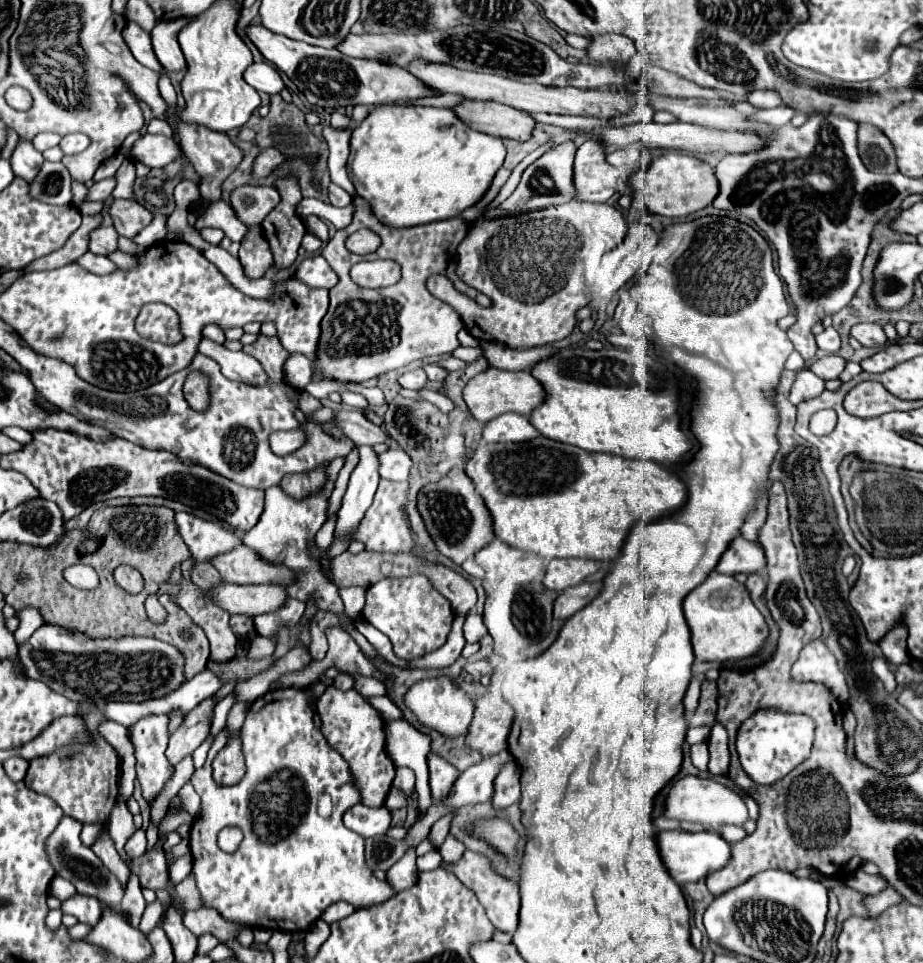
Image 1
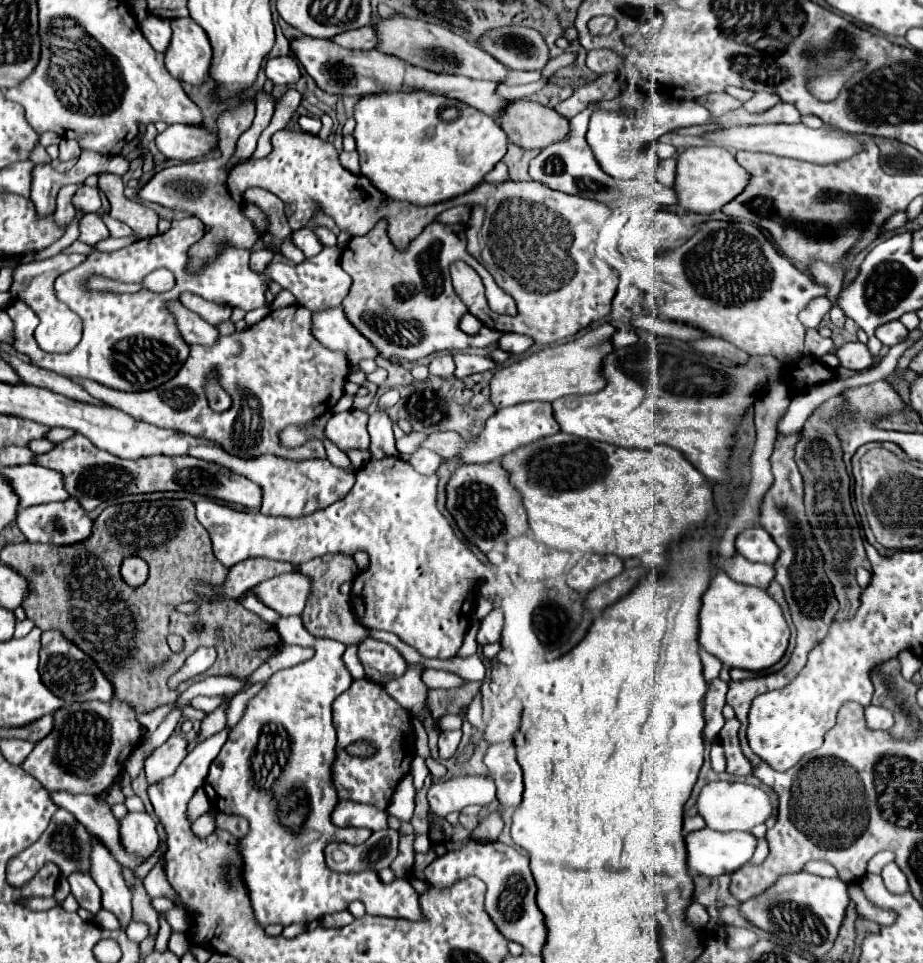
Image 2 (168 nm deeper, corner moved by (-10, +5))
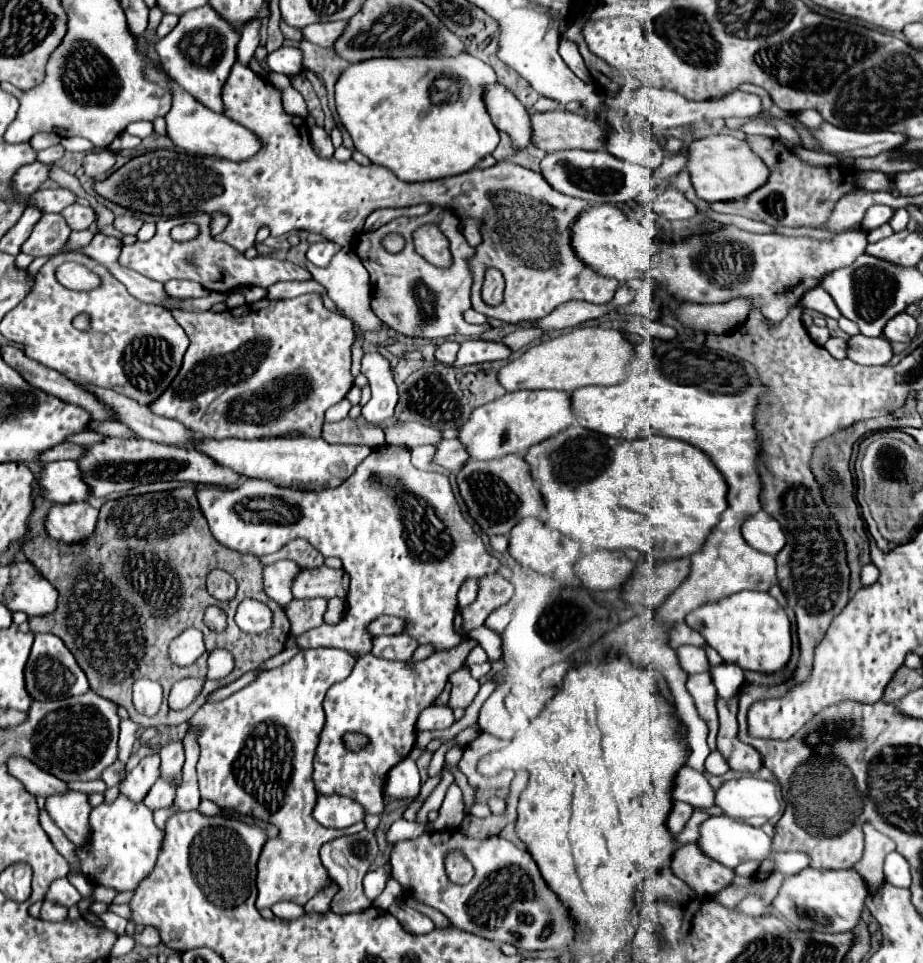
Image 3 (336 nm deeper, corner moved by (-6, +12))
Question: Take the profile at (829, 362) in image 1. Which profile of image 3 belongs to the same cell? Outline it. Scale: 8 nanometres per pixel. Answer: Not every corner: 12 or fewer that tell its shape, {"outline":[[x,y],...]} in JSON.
{"outline":[[884,337],[848,339],[846,357],[858,365],[886,365],[892,347]]}

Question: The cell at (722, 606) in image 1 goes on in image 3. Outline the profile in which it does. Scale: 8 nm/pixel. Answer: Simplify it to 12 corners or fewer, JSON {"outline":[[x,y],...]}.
{"outline":[[764,591],[686,615],[726,663],[774,673],[792,653],[788,615]]}

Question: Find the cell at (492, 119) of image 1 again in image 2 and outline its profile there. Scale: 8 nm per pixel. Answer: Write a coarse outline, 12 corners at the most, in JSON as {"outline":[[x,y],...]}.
{"outline":[[510,102],[498,118],[510,142],[544,150],[570,122],[538,102]]}

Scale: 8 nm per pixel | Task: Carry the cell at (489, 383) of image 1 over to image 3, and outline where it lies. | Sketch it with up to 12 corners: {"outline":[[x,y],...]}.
{"outline":[[580,327],[498,371],[506,391],[616,385],[632,345]]}

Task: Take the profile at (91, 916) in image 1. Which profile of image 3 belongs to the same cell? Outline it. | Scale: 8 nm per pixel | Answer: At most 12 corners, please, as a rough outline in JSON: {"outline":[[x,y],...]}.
{"outline":[[46,811],[40,823],[56,851],[68,861],[70,873],[82,875],[76,867],[76,845],[56,827]]}

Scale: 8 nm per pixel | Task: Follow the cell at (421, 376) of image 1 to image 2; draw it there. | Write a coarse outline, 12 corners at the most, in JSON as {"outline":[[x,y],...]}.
{"outline":[[440,354],[430,362],[430,374],[452,376],[452,354]]}

